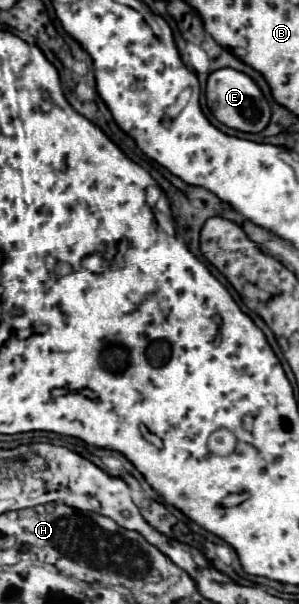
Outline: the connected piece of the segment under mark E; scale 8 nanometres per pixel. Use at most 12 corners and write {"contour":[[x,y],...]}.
{"contour":[[210,73],[206,99],[232,129],[260,133],[270,105],[246,73]]}

